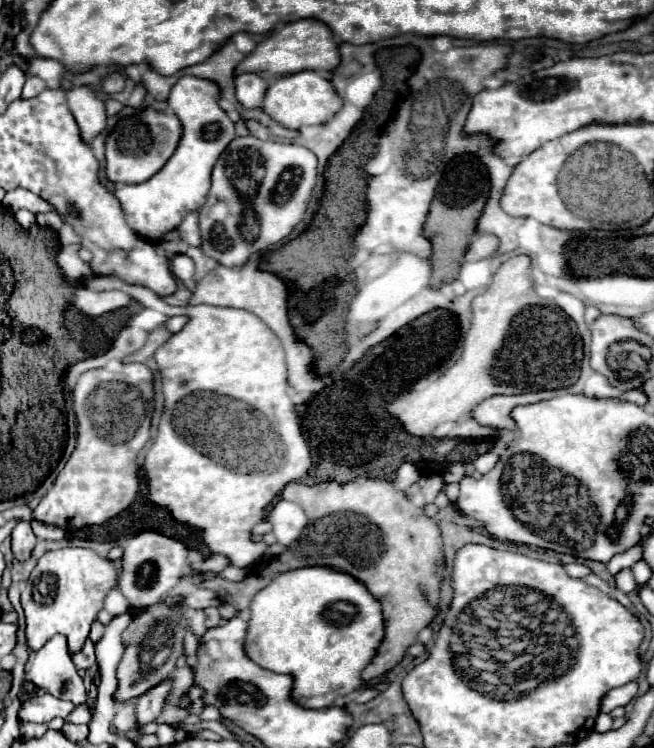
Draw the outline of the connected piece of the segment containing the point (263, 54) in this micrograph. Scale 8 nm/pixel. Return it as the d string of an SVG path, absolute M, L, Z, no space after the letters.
M315 18L307 20L297 20L291 24L283 24L283 28L275 34L271 34L267 40L257 44L257 48L239 64L235 74L243 72L255 72L271 82L301 72L301 70L319 70L319 72L331 72L339 66L341 54L339 54L339 44L333 38L331 28Z

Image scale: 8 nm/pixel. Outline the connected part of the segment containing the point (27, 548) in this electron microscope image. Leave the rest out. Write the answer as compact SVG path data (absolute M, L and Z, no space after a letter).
M19 520L17 526L13 528L11 532L11 538L13 538L13 552L15 552L15 558L17 560L27 560L37 538L31 530L31 524L25 522L25 520Z

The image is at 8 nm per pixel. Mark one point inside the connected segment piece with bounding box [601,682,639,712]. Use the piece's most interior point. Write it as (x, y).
(621, 696)

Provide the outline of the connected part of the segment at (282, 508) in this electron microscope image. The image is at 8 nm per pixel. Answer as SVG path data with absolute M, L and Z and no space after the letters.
M279 500L269 514L269 522L273 524L273 534L277 542L289 546L299 540L303 528L307 526L307 516L297 504Z

